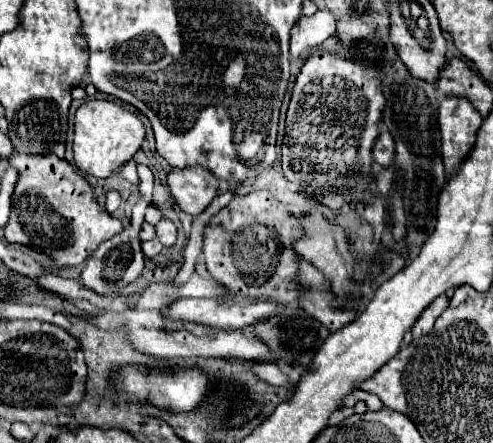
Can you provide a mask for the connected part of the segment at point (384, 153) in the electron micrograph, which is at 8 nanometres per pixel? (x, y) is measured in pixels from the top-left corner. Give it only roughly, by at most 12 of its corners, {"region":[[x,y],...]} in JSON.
{"region":[[379,132],[373,158],[389,168],[395,144],[389,132]]}

